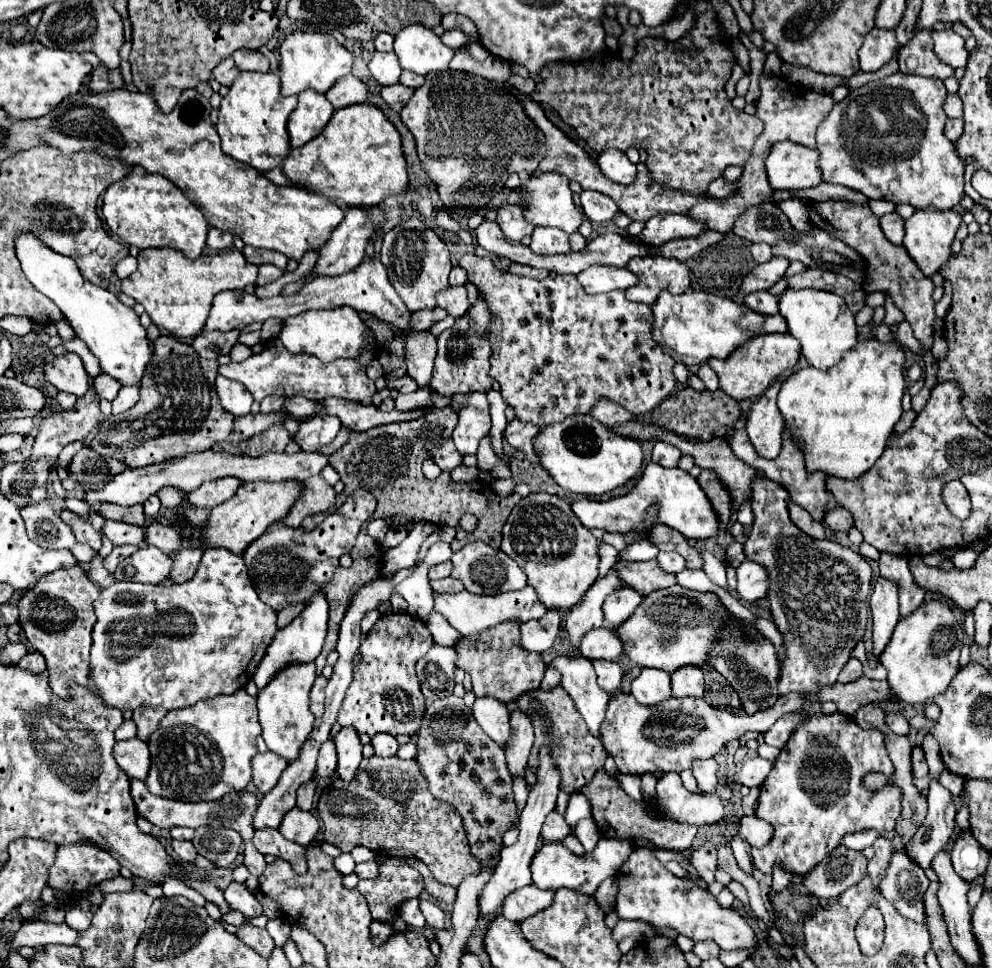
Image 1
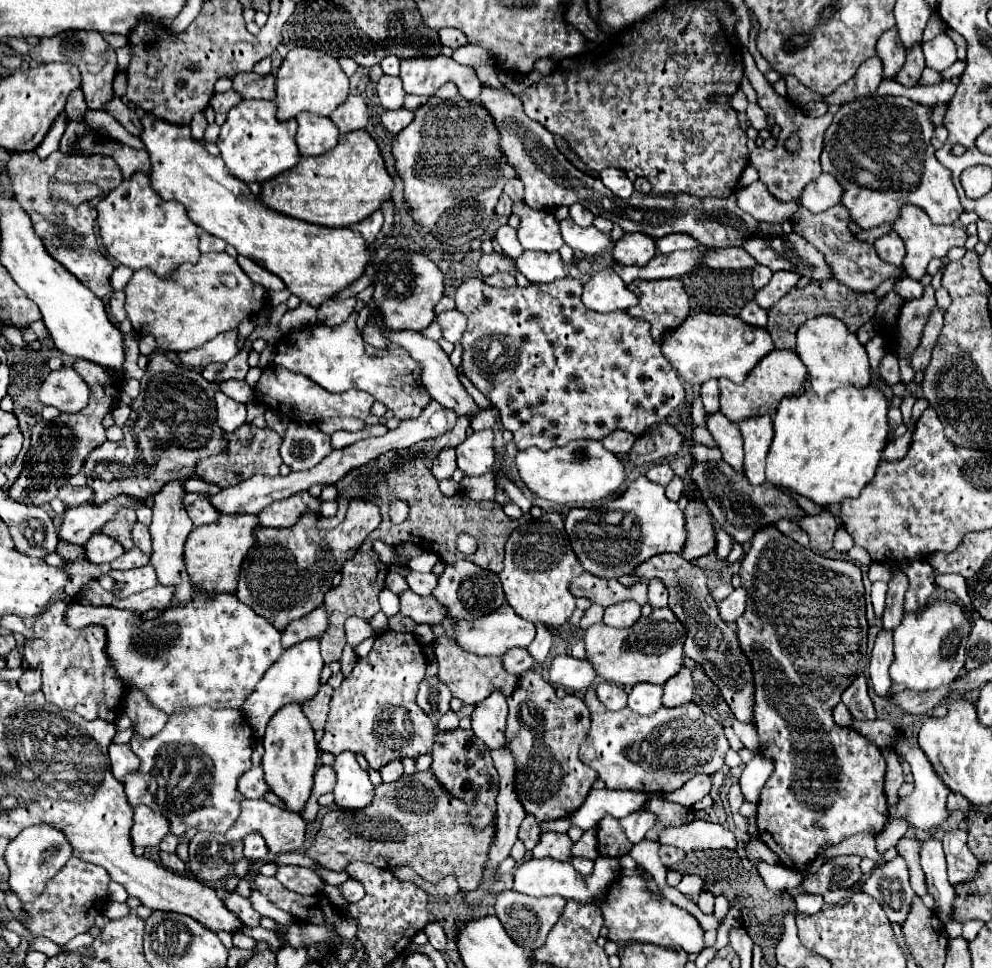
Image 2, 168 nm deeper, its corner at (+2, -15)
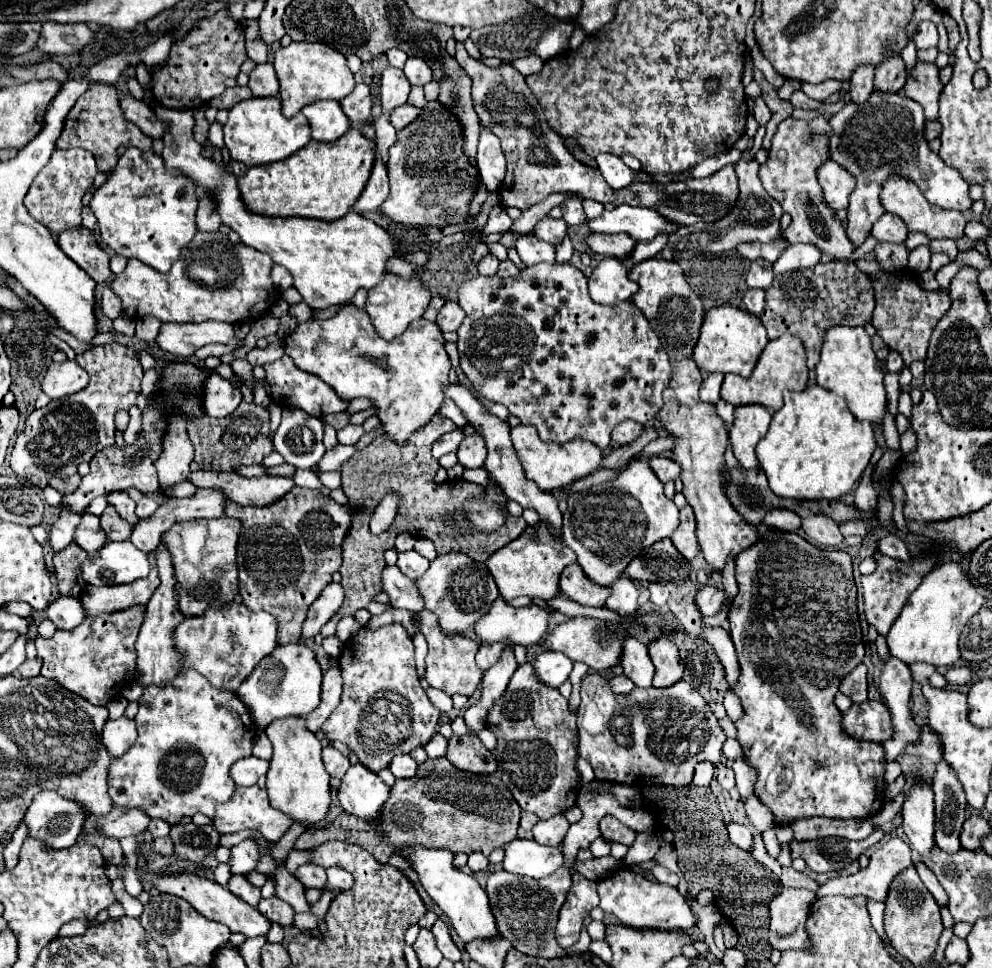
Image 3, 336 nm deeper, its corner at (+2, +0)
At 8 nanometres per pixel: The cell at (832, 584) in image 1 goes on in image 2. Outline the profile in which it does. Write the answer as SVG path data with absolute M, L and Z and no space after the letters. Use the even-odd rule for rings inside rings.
M765 525L763 529L759 529L753 535L751 547L741 561L739 577L741 577L743 589L747 591L747 609L737 619L737 635L739 635L739 643L745 651L747 659L751 659L751 667L755 671L755 687L757 687L757 691L755 691L755 727L757 727L759 743L763 747L763 751L761 751L763 757L775 761L775 771L767 779L765 787L761 789L761 797L759 797L759 805L757 805L757 829L759 829L761 841L779 857L779 863L783 867L789 867L789 869L795 869L795 871L805 871L805 869L811 867L815 857L821 851L825 851L827 847L837 845L843 839L847 839L851 835L857 835L857 833L877 835L877 833L883 831L885 823L889 821L887 801L885 801L885 793L883 793L885 759L883 759L879 747L875 743L871 743L867 737L859 735L857 731L835 725L835 721L831 717L831 711L841 701L841 693L845 691L845 687L851 685L853 679L859 673L863 673L863 669L867 665L867 629L869 629L869 625L867 625L867 617L865 617L863 577L861 577L861 569L855 563L827 559L827 557L795 543L793 539L789 539L787 535L777 531L775 525L769 525L769 527Z

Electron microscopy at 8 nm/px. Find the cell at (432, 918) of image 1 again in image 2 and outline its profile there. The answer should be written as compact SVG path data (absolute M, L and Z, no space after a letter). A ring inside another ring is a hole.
M431 921L427 923L427 927L423 929L429 937L429 943L437 949L437 951L445 951L445 943L447 943L447 935L443 931L443 925L437 923L437 921Z

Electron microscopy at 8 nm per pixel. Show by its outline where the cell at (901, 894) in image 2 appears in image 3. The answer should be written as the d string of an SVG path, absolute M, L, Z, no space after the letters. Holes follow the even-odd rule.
M893 836L889 838L885 844L881 844L869 858L869 866L865 870L859 870L857 874L851 874L851 876L837 876L837 878L831 878L827 880L827 884L823 884L819 890L817 890L817 898L821 896L835 896L835 894L841 894L841 896L869 896L873 900L885 900L887 898L887 888L891 884L891 880L903 872L903 868L911 866L911 848L905 840L901 840L899 836Z

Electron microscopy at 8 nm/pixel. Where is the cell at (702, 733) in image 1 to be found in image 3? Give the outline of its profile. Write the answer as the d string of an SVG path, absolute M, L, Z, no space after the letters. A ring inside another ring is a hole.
M589 672L581 680L581 706L577 712L579 730L579 756L585 758L593 770L595 778L615 784L635 784L653 786L661 784L675 790L685 790L693 780L695 764L709 760L719 764L721 746L725 734L717 724L715 714L703 700L703 696L685 680L667 688L635 688L629 694L615 694L603 674Z

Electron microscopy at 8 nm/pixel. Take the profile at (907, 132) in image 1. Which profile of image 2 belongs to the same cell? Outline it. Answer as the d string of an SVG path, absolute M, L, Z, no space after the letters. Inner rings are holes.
M871 95L851 103L841 105L835 113L831 127L825 133L823 153L821 153L821 167L825 173L831 173L837 183L843 187L841 203L851 211L853 221L863 227L871 229L881 223L893 223L905 205L921 207L933 223L955 223L963 213L959 203L957 191L951 183L951 171L943 167L931 145L931 137L935 133L935 125L931 121L933 107L913 103L907 97L891 97L891 95Z

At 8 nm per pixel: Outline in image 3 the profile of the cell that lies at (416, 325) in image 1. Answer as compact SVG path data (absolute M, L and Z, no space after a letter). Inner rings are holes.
M345 304L337 310L337 314L329 320L307 320L297 326L297 330L287 338L285 354L295 362L297 368L319 376L327 382L341 400L369 398L379 422L383 424L385 436L397 446L405 446L409 436L423 428L435 414L439 414L441 404L445 400L443 388L447 386L447 376L451 370L449 356L443 348L445 340L435 322L419 318L409 324L409 328L395 340L383 340L365 310L355 304Z

